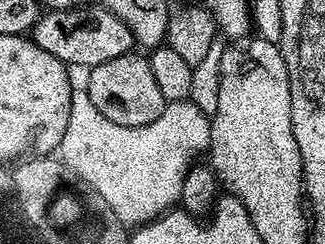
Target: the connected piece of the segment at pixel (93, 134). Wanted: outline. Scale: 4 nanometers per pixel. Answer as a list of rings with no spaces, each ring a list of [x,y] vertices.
[[[76,87],[70,92],[68,126],[64,137],[61,138],[58,153],[62,162],[73,173],[92,189],[96,189],[125,226],[135,227],[157,219],[179,202],[185,175],[195,160],[193,157],[209,148],[210,133],[209,116],[190,100],[167,103],[156,120],[148,125],[130,127],[116,125],[114,121],[108,120],[108,117],[104,117],[96,105],[93,105],[86,89]]]

